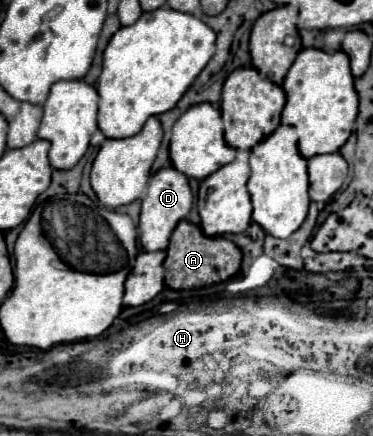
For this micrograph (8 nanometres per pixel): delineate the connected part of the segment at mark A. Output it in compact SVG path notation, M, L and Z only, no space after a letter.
M182 220L172 232L170 246L166 248L166 260L164 260L166 286L174 290L190 290L190 288L202 288L216 282L224 282L234 274L238 274L240 260L242 260L242 252L234 242L226 238L204 236L204 232L196 224Z

